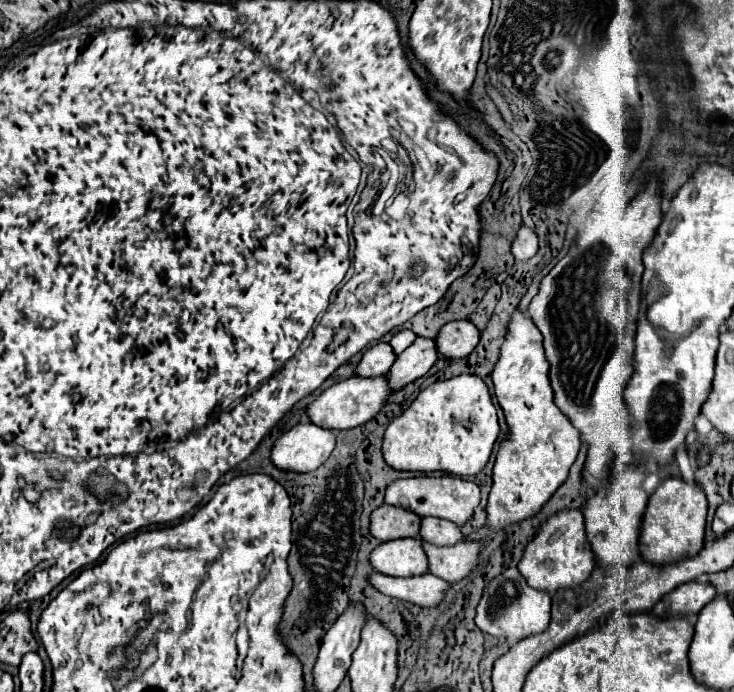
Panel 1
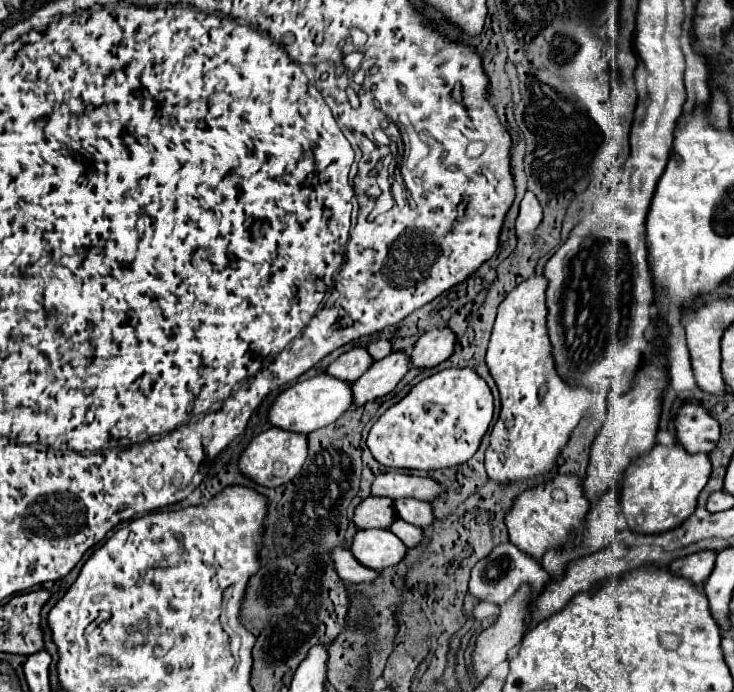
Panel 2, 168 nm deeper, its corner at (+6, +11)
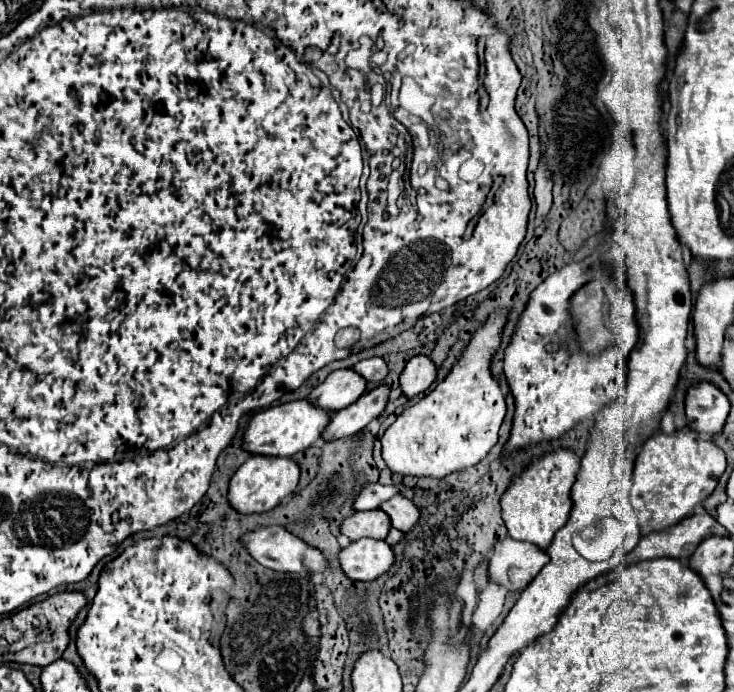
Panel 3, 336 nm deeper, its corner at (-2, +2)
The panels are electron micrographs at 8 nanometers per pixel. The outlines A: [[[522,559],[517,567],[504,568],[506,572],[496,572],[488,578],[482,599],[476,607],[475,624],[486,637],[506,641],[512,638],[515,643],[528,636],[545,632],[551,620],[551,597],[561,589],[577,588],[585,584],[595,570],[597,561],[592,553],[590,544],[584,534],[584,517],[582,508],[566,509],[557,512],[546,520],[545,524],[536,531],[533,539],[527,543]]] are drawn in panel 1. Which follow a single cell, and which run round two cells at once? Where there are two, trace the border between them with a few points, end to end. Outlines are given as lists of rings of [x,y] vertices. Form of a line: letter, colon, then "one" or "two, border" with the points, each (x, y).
A: two, border (517, 567), (516, 569), (530, 586), (541, 589), (551, 596)

